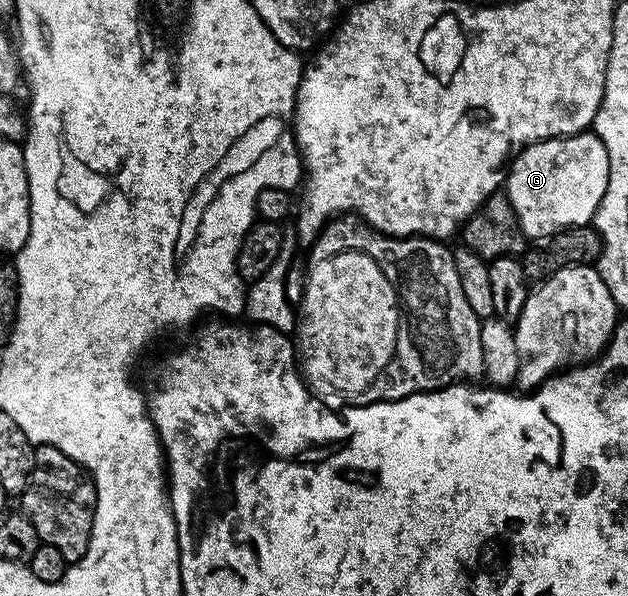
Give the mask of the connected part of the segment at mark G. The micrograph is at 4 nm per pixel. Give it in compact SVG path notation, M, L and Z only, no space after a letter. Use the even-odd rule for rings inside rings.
M585 131L569 137L536 141L519 150L513 156L506 173L506 192L518 215L518 223L527 237L553 237L564 229L575 229L577 225L588 225L591 222L606 191L606 175L610 175L606 147L602 147L602 139L598 139L595 133Z

